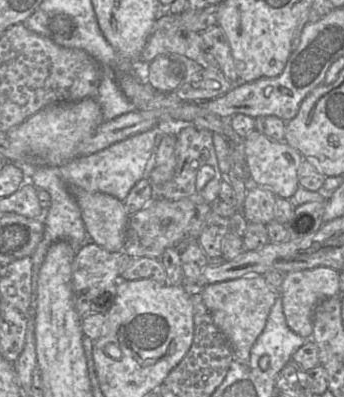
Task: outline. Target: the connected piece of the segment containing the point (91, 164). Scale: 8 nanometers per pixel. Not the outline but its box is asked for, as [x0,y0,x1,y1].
[27,128,160,297]

